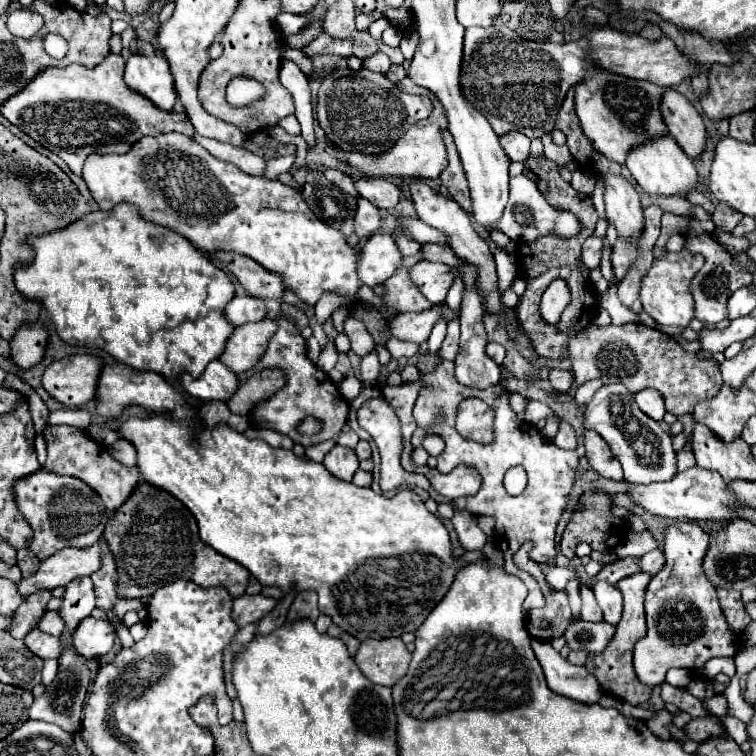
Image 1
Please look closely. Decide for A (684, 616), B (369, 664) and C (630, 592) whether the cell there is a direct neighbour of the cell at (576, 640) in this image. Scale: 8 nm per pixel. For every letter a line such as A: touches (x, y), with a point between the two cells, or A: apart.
A: apart
B: apart
C: touches (607, 644)

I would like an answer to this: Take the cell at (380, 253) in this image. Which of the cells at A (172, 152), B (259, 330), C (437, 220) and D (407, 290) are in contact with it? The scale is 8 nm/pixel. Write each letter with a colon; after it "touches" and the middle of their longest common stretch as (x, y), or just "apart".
A: touches (357, 266)
B: apart
C: apart
D: touches (391, 276)

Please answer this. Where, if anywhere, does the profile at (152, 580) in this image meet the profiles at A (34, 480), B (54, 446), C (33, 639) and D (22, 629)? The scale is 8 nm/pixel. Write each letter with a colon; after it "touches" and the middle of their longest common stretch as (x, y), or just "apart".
A: touches (103, 528)
B: touches (127, 498)
C: apart
D: apart

